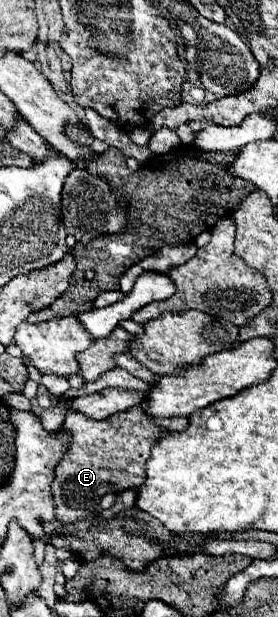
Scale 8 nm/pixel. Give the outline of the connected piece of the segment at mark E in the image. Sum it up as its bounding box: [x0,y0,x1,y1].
[53,407,189,523]

